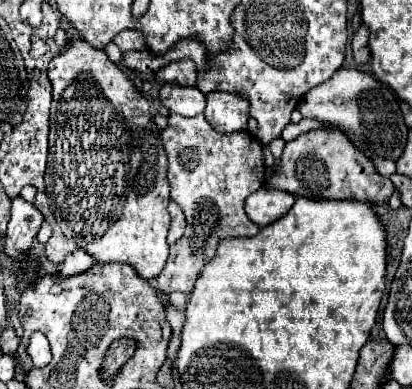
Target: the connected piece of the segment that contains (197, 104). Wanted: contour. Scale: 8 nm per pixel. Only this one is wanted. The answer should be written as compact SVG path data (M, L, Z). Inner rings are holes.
M165 84L159 92L159 102L171 112L171 114L183 114L183 116L197 116L205 110L205 94L199 88L183 88L183 86L171 86Z

